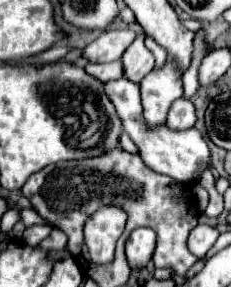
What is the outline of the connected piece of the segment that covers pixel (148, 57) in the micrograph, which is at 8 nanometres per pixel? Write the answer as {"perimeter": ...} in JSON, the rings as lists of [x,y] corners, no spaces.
{"perimeter":[[[144,34],[136,36],[134,42],[126,48],[126,52],[122,54],[122,66],[124,66],[124,76],[130,82],[140,82],[154,68],[154,56],[144,46]]]}

